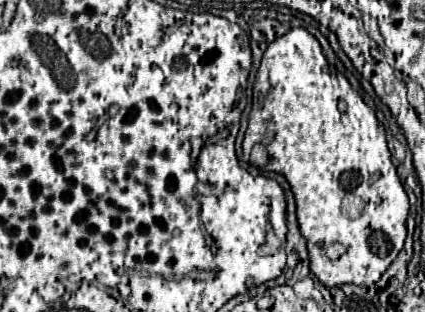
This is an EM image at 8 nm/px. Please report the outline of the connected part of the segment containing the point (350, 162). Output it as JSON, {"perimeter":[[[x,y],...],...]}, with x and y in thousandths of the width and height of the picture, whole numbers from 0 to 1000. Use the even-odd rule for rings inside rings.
{"perimeter":[[[713,87],[685,93],[666,119],[652,119],[619,176],[595,272],[595,349],[586,362],[586,407],[572,446],[576,510],[586,510],[591,471],[605,452],[633,471],[628,548],[666,554],[689,606],[704,728],[727,792],[732,875],[751,894],[751,907],[765,920],[793,920],[812,907],[887,907],[948,798],[958,760],[962,638],[920,522],[906,407],[887,388],[882,356],[859,337],[849,304],[826,285],[812,240],[769,196],[751,131]],[[779,772],[812,785],[812,817],[774,830],[765,804]]]}

